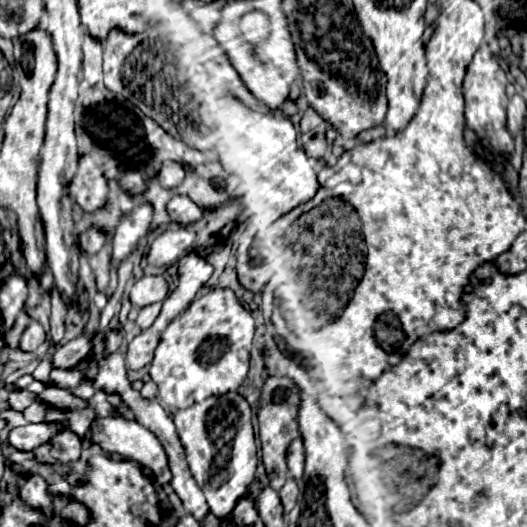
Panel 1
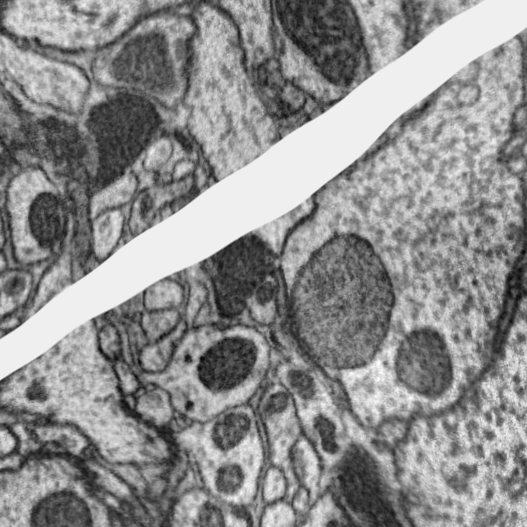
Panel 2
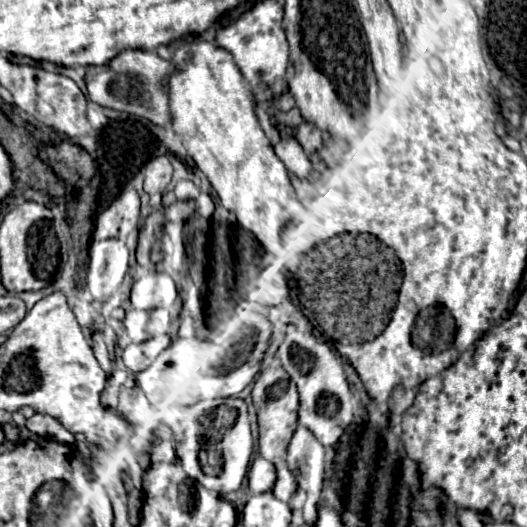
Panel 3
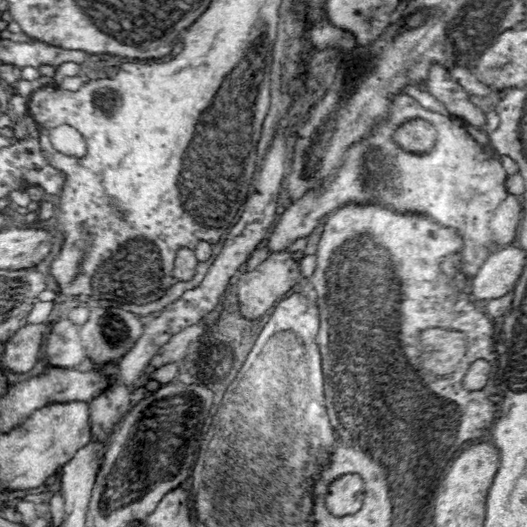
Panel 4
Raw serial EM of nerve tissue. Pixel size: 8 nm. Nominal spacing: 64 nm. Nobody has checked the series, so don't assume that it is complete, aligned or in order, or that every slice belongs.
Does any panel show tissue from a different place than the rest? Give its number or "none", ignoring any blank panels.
4

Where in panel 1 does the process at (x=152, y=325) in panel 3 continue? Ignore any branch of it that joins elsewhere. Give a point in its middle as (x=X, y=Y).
(x=147, y=317)

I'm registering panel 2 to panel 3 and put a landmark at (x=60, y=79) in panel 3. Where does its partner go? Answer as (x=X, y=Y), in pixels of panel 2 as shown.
(x=67, y=67)

